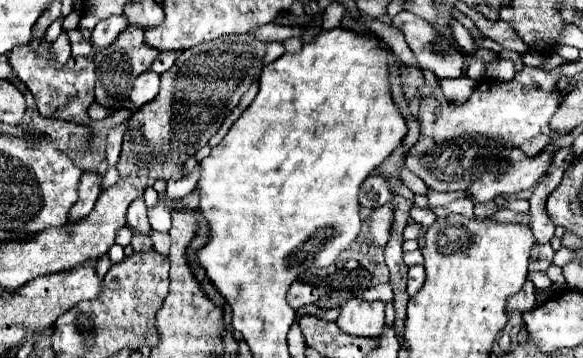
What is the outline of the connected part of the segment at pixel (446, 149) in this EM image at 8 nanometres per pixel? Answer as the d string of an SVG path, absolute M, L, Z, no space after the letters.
M525 66L509 82L485 78L465 104L427 98L425 106L421 104L419 108L421 138L407 154L407 168L429 188L437 192L453 192L467 190L471 180L479 178L479 172L485 168L485 158L493 156L495 146L517 146L527 156L541 152L561 138L561 134L549 126L551 116L565 100L565 94L557 90L557 80L561 76L561 66L555 70Z

